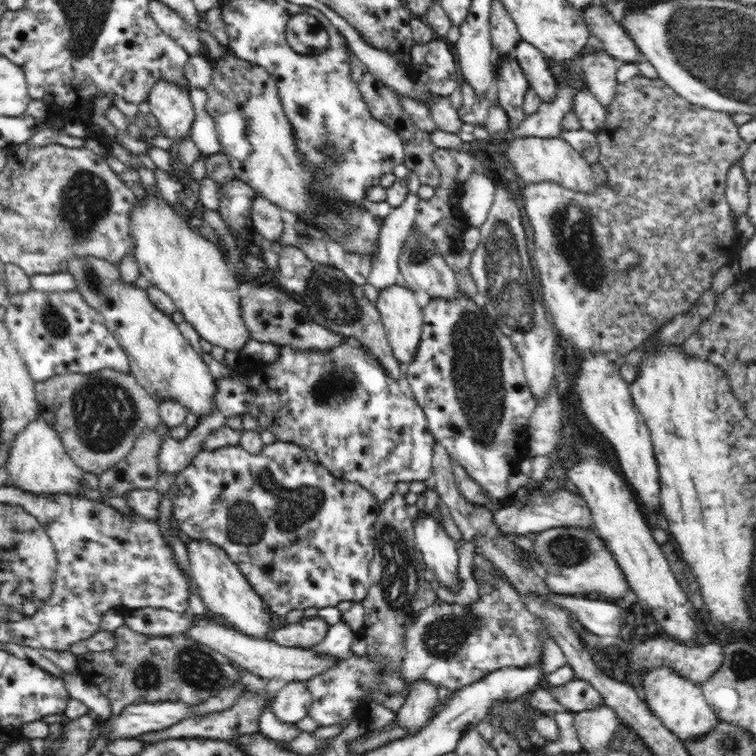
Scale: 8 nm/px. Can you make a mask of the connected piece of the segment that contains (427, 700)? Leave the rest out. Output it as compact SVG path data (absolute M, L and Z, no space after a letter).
M418 679L410 685L404 706L397 712L401 728L408 730L408 736L418 734L433 719L433 711L437 705L437 688L432 683Z

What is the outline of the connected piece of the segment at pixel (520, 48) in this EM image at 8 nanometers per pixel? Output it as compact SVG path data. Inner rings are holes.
M521 39L512 50L512 56L519 62L527 76L529 86L541 101L551 101L555 97L555 79L547 65L547 59L540 49Z

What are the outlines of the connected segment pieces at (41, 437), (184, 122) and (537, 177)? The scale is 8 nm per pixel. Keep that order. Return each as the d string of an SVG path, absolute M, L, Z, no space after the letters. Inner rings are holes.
M38 415L19 433L16 433L9 448L5 469L10 475L10 484L37 496L46 494L69 494L82 496L83 470L68 456L58 431Z
M160 79L150 89L147 101L150 118L159 134L178 143L189 136L196 114L188 88Z
M561 136L554 138L516 137L506 140L500 149L525 183L550 181L582 193L590 191L593 193L599 185L594 181L594 172L588 161Z

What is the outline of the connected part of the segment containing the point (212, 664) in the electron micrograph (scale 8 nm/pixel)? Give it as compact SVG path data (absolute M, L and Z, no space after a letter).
M122 625L113 631L113 636L116 648L77 656L78 674L110 700L112 716L120 715L130 705L144 702L184 702L198 706L218 696L223 687L241 682L241 676L227 656L184 633L152 637Z

